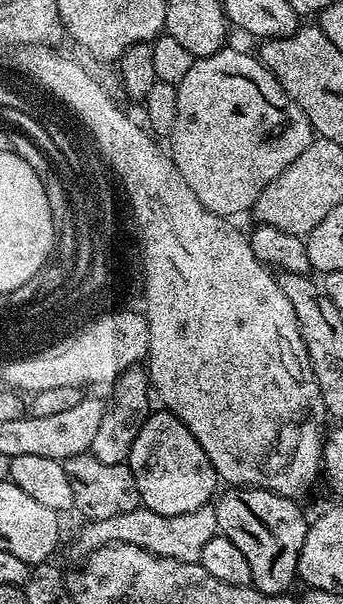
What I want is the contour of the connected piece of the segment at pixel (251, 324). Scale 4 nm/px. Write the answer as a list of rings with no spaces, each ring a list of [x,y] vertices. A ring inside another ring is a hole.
[[[55,50],[47,56],[47,68],[43,68],[43,78],[47,84],[55,84],[63,96],[67,96],[67,101],[71,102],[78,109],[82,116],[86,117],[87,124],[95,129],[99,140],[107,148],[107,156],[111,163],[118,168],[119,175],[126,181],[127,189],[130,189],[131,199],[135,203],[135,213],[138,213],[138,225],[141,229],[143,249],[146,251],[147,278],[146,287],[143,290],[142,303],[147,303],[145,319],[149,330],[149,342],[147,343],[147,354],[145,357],[145,367],[147,375],[151,378],[151,386],[156,397],[163,399],[162,407],[171,412],[179,421],[185,425],[201,442],[209,462],[215,468],[216,477],[220,481],[228,480],[226,483],[231,486],[246,486],[249,488],[267,488],[271,492],[276,492],[279,496],[290,496],[300,498],[318,481],[321,476],[321,465],[323,462],[323,441],[324,433],[319,433],[319,412],[321,413],[321,401],[319,398],[319,387],[315,381],[315,375],[311,369],[310,362],[307,361],[307,351],[305,342],[301,338],[301,330],[297,326],[297,314],[293,314],[293,305],[289,303],[289,298],[281,290],[278,279],[268,270],[266,265],[259,263],[257,257],[251,249],[251,241],[246,235],[243,236],[235,228],[230,228],[228,221],[221,216],[214,216],[201,202],[197,202],[197,194],[189,190],[185,178],[177,170],[177,166],[172,162],[170,155],[158,148],[156,137],[142,123],[134,124],[117,105],[111,101],[106,90],[82,68],[75,64],[74,59],[67,58],[63,63],[63,76],[59,76],[59,64],[55,64],[60,58],[60,53]],[[280,444],[283,448],[291,448],[288,452],[283,452],[275,460],[275,469],[267,472],[267,459],[271,456],[271,451]]]

